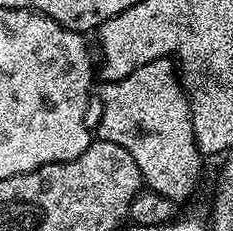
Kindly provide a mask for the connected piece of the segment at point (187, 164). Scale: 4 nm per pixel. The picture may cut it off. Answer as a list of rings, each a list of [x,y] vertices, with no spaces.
[[[159,57],[150,63],[146,63],[142,67],[138,67],[130,75],[126,75],[120,81],[109,81],[103,87],[104,90],[100,93],[100,133],[99,136],[103,140],[110,143],[118,143],[118,147],[126,147],[126,151],[130,151],[130,155],[134,159],[134,163],[138,163],[140,168],[140,176],[143,184],[151,189],[151,192],[160,193],[163,197],[169,197],[171,201],[183,203],[188,196],[196,189],[196,184],[200,181],[200,160],[202,154],[196,145],[194,133],[192,131],[192,113],[188,109],[188,99],[184,92],[184,86],[181,78],[178,76],[178,69],[171,65],[171,60],[168,57]]]

